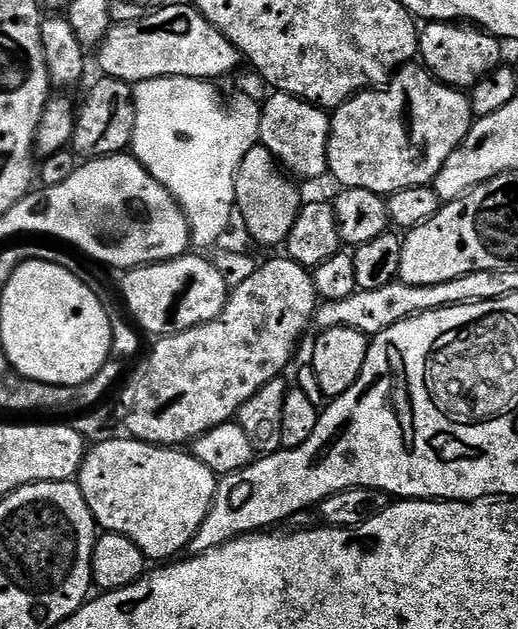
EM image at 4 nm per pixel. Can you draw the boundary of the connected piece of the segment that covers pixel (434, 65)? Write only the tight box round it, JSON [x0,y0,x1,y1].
[418,22,501,90]

